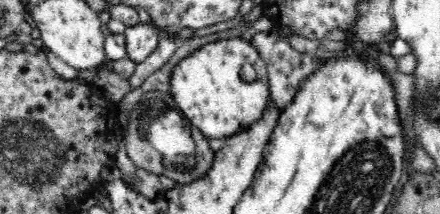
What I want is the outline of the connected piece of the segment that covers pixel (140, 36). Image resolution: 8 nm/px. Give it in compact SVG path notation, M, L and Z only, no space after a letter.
M144 23L126 27L123 35L126 41L126 57L136 64L148 58L148 55L157 47L160 37L156 29Z

